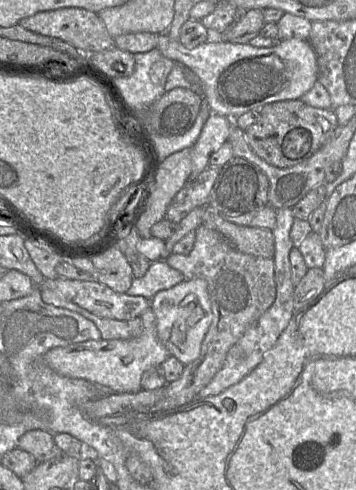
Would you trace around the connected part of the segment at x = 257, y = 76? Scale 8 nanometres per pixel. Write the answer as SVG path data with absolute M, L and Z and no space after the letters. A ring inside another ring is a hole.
M165 33L159 34L157 49L163 56L174 63L181 63L193 71L201 85L202 95L210 110L231 120L240 115L257 110L269 103L301 98L317 81L317 58L308 40L292 38L279 40L272 47L255 47L250 44L235 44L231 42L205 42L195 48L185 47L179 40L172 40Z

